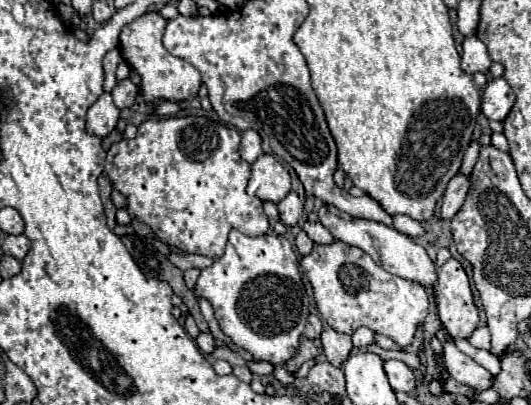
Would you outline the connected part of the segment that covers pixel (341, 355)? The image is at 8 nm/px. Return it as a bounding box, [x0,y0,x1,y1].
[321,328,353,368]

